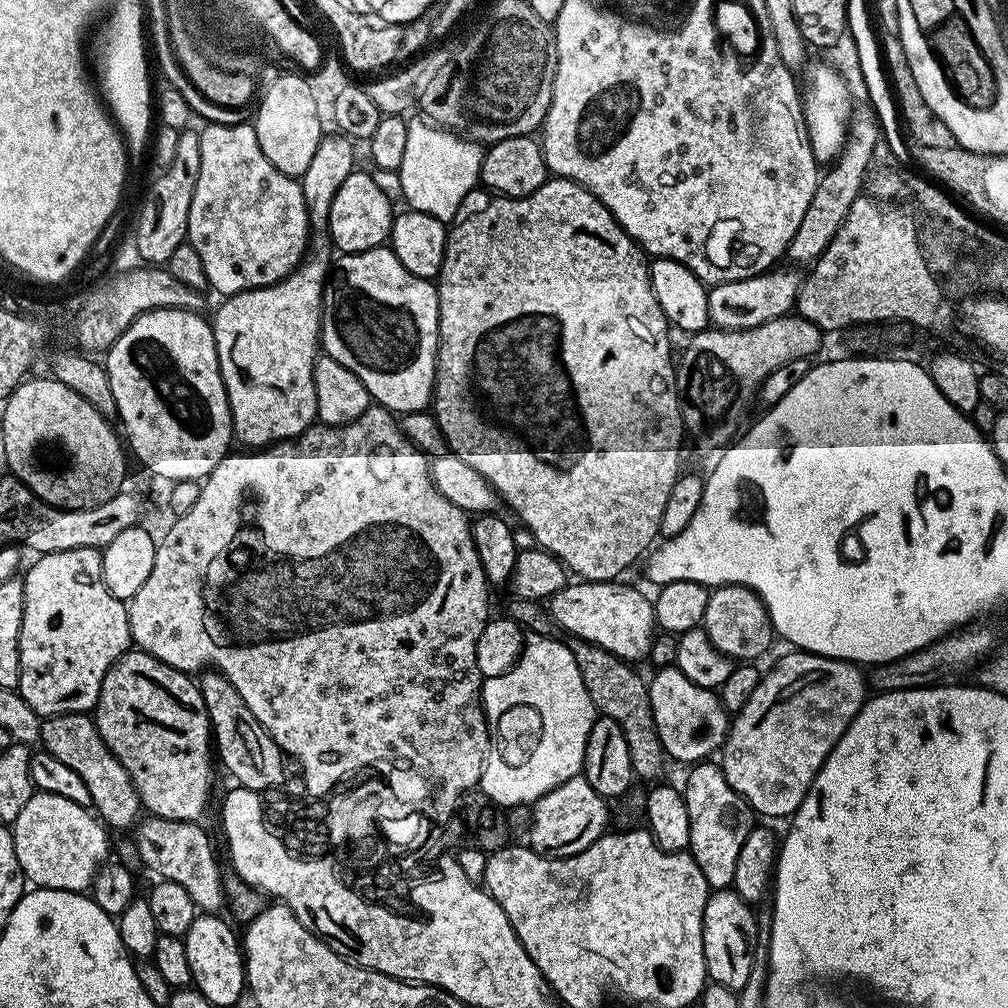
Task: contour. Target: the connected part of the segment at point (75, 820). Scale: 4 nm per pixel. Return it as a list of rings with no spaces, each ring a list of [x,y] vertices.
[[[33,791],[30,802],[26,802],[26,806],[22,806],[18,818],[10,827],[14,854],[18,854],[18,862],[24,872],[24,879],[29,885],[37,888],[87,893],[92,887],[92,879],[96,877],[100,865],[109,859],[109,829],[85,805],[70,802],[70,798],[62,798],[58,794]]]

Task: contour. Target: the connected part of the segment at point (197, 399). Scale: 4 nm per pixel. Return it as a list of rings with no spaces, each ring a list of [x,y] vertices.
[[[155,308],[153,312],[142,313],[106,353],[110,390],[114,390],[118,420],[128,431],[127,443],[130,448],[132,443],[137,458],[154,475],[167,482],[203,481],[229,455],[228,443],[234,440],[212,325],[204,318],[184,308]]]

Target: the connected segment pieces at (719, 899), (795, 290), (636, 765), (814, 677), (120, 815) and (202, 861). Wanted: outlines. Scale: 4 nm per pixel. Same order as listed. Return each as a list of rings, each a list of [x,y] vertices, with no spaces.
[[[717,888],[709,895],[702,914],[702,950],[711,983],[743,993],[752,967],[756,964],[756,916],[753,905],[742,899],[732,888]]]
[[[779,268],[763,272],[760,276],[711,285],[708,288],[709,321],[717,328],[742,330],[762,326],[762,322],[789,315],[795,307],[796,296],[800,293],[802,276],[801,273],[787,272],[786,269]]]
[[[568,636],[566,643],[574,654],[574,662],[578,662],[578,674],[582,674],[586,694],[590,694],[590,702],[597,713],[606,718],[614,718],[614,722],[622,726],[622,734],[626,734],[626,746],[630,746],[633,777],[637,781],[659,781],[663,777],[660,775],[664,772],[666,753],[658,738],[654,710],[650,706],[649,681],[643,680],[632,669],[635,667],[629,661],[618,659],[612,652],[602,650],[602,646],[591,644],[577,636]]]
[[[788,650],[769,672],[761,675],[758,690],[750,694],[750,702],[746,702],[746,706],[731,717],[728,739],[722,749],[726,782],[730,782],[732,789],[748,803],[753,813],[791,817],[806,798],[830,750],[834,750],[842,734],[846,734],[850,722],[854,722],[860,713],[869,692],[865,673],[855,663],[835,660],[833,656],[819,656],[817,652]]]
[[[67,712],[61,716],[43,717],[40,721],[40,744],[43,751],[58,758],[58,762],[66,762],[66,766],[70,766],[70,770],[74,770],[74,774],[86,782],[92,799],[91,807],[109,829],[131,829],[141,819],[142,805],[138,790],[126,772],[126,766],[122,766],[106,742],[102,742],[102,734],[98,734],[96,721],[91,715]]]
[[[149,815],[135,825],[136,852],[141,862],[153,872],[153,877],[178,882],[178,886],[190,894],[201,913],[216,914],[226,904],[224,876],[220,872],[219,862],[212,857],[212,844],[200,826],[196,822],[167,820],[161,816]]]

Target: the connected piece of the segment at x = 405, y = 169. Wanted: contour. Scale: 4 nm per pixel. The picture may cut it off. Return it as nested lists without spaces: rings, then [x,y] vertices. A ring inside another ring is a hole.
[[[427,119],[408,120],[406,154],[399,170],[401,194],[414,212],[430,214],[445,222],[456,219],[460,204],[480,184],[480,167],[484,152],[479,143],[461,138],[457,133],[439,127]]]

